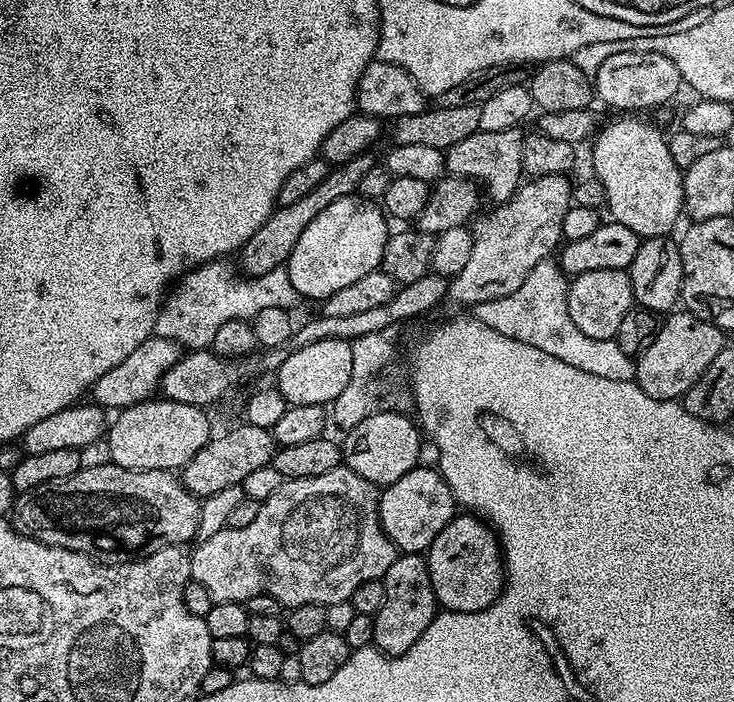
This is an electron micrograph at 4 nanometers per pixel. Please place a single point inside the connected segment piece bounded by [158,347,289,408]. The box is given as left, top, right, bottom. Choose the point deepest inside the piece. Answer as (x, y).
(201, 377)

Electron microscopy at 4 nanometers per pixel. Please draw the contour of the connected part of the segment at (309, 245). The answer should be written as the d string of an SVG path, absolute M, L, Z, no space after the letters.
M359 194L330 202L330 206L302 230L302 238L298 238L288 259L290 286L294 286L297 297L323 302L338 290L379 269L390 235L388 224L390 220L383 207Z

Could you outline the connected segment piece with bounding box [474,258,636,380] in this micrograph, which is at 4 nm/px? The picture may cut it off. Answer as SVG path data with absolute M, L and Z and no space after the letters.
M555 259L543 260L530 270L530 274L526 274L526 282L522 282L514 294L475 305L475 319L490 326L490 330L498 330L498 334L506 334L506 338L526 342L526 346L534 346L537 350L546 350L546 354L554 354L554 358L578 370L586 370L586 374L594 374L598 378L635 380L636 360L627 356L616 345L615 339L590 338L574 326L568 313L569 283L569 277Z

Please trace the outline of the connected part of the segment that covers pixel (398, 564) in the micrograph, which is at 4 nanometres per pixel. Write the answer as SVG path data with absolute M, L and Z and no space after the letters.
M400 554L384 576L386 598L382 601L382 610L374 617L373 645L386 656L401 656L426 634L426 626L436 617L438 605L434 586L430 582L430 570L427 559L420 554Z

